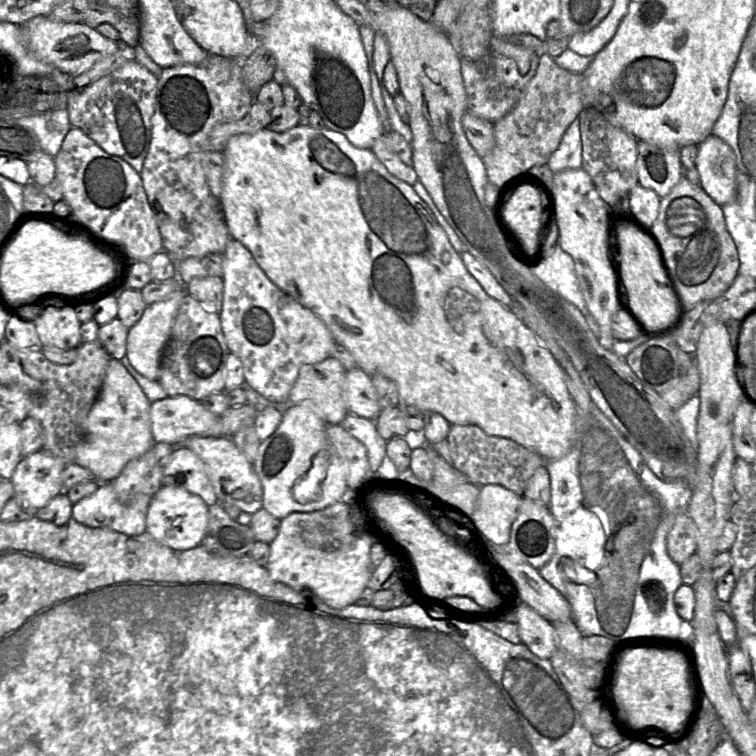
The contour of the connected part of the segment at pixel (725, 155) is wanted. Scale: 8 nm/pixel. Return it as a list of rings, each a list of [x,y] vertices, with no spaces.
[[[710,135],[698,145],[695,166],[703,190],[723,206],[736,196],[736,158],[721,138]]]

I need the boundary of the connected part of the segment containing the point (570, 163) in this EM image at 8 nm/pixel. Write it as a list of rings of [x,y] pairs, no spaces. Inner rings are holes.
[[[578,117],[565,131],[558,148],[550,156],[547,165],[553,174],[582,168],[582,141]]]

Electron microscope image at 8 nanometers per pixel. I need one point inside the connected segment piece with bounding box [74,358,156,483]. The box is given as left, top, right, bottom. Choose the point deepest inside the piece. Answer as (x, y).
(117, 429)

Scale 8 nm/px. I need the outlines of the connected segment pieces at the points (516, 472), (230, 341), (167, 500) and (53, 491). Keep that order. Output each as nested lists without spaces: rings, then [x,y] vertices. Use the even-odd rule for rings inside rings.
[[[451,425],[446,441],[453,467],[465,475],[470,482],[478,486],[500,485],[521,497],[536,469],[546,463],[539,454],[510,439],[489,436],[476,425]]]
[[[231,239],[222,254],[224,292],[219,317],[228,349],[240,358],[246,384],[271,402],[290,404],[290,391],[301,367],[331,357],[335,341],[320,318],[279,289],[268,278],[242,243]]]
[[[162,486],[153,496],[146,517],[147,532],[159,543],[175,550],[195,548],[202,543],[209,520],[209,506],[186,489]]]
[[[43,450],[22,458],[10,481],[14,498],[25,512],[35,514],[62,493],[61,476],[65,466]]]

